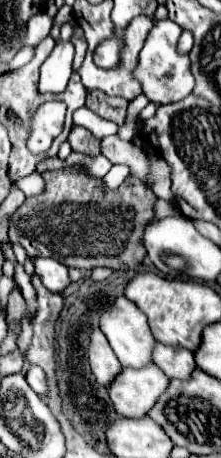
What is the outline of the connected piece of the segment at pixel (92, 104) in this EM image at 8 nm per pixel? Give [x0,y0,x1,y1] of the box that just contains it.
[85,92,127,124]

